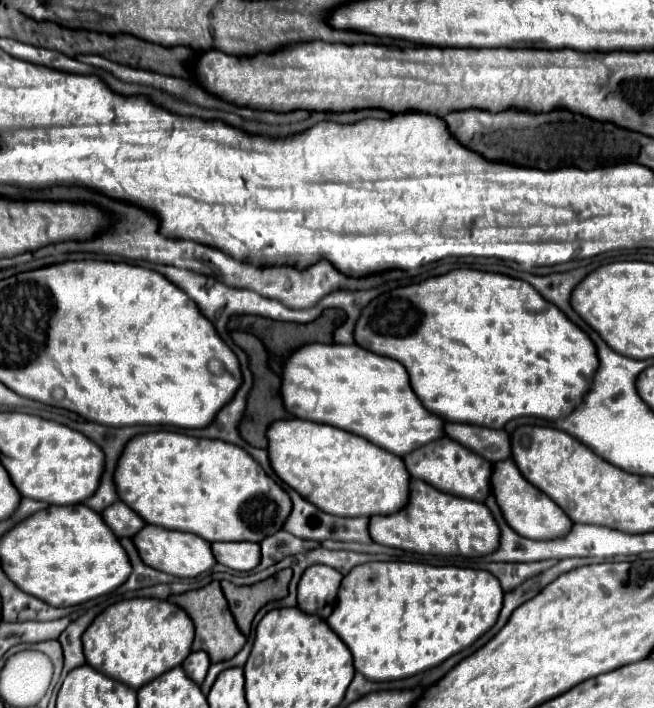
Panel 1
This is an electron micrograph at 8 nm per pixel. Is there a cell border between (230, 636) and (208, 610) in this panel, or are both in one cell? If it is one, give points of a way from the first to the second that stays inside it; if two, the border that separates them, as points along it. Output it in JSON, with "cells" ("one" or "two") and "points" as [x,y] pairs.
{"cells":"one","points":[[220,623]]}

